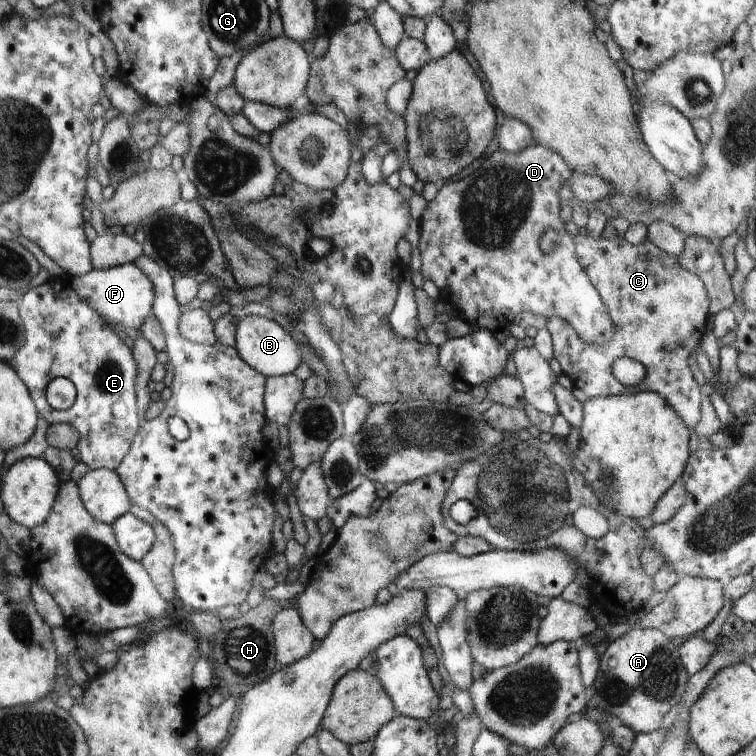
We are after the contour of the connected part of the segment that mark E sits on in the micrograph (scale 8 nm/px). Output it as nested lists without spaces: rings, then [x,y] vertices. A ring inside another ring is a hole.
[[[52,282],[25,290],[24,296],[17,300],[17,306],[25,328],[24,346],[14,354],[14,358],[7,361],[23,379],[30,390],[32,398],[36,401],[36,408],[40,416],[48,422],[66,423],[73,426],[79,432],[79,444],[76,448],[80,451],[80,460],[89,469],[108,469],[115,471],[119,464],[126,458],[131,450],[135,435],[138,434],[138,416],[136,416],[136,392],[139,374],[138,362],[132,358],[130,348],[112,332],[108,326],[98,318],[99,313],[87,304],[77,292],[72,292],[68,286],[62,286],[58,290],[58,302],[56,292],[52,288]],[[57,376],[68,378],[76,387],[76,400],[66,410],[54,409],[46,401],[46,388],[51,380]],[[116,404],[124,404],[124,416],[116,416]]]

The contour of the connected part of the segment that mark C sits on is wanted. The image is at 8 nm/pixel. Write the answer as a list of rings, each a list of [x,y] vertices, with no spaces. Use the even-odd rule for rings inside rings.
[[[578,233],[576,252],[591,283],[607,305],[615,336],[610,343],[596,346],[585,344],[576,333],[576,340],[580,340],[584,348],[592,348],[590,354],[576,354],[580,348],[572,344],[572,332],[564,332],[568,344],[562,344],[562,324],[568,324],[568,321],[561,317],[549,318],[546,329],[552,338],[553,357],[560,363],[563,374],[589,399],[640,391],[656,392],[682,418],[683,424],[694,430],[700,422],[702,398],[688,368],[688,354],[706,333],[709,297],[703,279],[688,272],[676,256],[668,256],[648,237],[640,244],[630,244],[625,237],[610,240]],[[624,357],[637,360],[646,367],[644,380],[635,387],[620,384],[612,372],[614,360]]]

